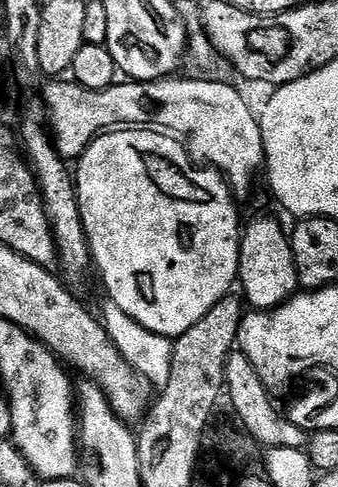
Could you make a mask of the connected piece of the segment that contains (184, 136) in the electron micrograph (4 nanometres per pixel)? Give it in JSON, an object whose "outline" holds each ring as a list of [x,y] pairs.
{"outline":[[[65,77],[50,78],[43,106],[57,152],[66,161],[76,161],[92,139],[110,129],[160,129],[179,137],[196,162],[221,172],[238,200],[247,198],[265,165],[258,116],[229,83],[177,78],[115,81],[107,89],[87,89]]]}

